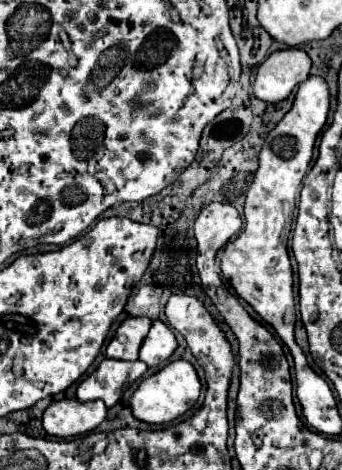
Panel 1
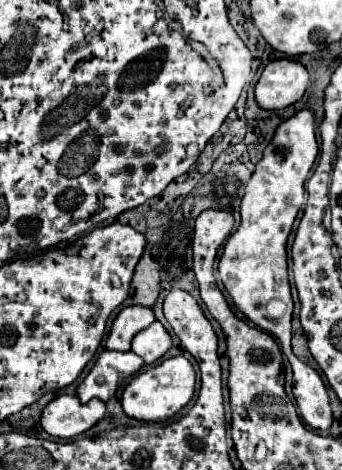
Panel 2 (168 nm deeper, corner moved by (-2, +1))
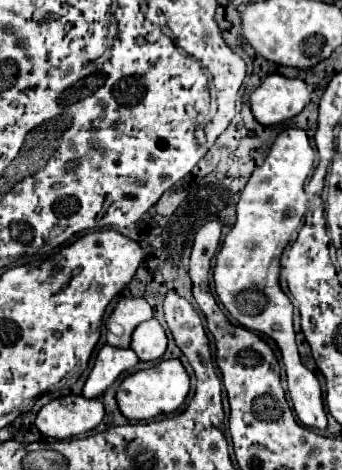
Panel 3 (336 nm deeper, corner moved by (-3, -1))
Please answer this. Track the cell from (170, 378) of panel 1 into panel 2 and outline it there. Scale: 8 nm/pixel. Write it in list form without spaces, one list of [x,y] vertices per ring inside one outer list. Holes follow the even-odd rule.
[[[185,356],[163,360],[159,366],[151,366],[137,374],[121,394],[121,406],[127,416],[143,422],[163,422],[175,416],[183,406],[191,402],[195,394],[195,370]]]

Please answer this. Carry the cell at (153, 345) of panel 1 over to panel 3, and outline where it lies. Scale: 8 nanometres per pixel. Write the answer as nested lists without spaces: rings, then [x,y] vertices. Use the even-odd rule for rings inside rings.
[[[152,318],[140,324],[140,328],[136,328],[130,348],[138,354],[140,360],[154,362],[162,358],[162,354],[166,352],[166,344],[168,344],[168,338],[166,338],[164,328],[160,326],[156,318]]]

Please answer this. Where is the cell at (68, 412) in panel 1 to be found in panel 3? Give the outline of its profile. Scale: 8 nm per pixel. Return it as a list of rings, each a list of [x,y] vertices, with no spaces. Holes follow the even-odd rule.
[[[62,396],[46,404],[36,416],[36,428],[50,438],[66,440],[94,430],[104,418],[100,400],[84,400],[84,396]]]

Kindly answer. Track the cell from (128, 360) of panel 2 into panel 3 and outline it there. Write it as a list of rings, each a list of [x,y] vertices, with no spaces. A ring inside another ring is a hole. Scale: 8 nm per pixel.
[[[102,346],[102,350],[96,356],[96,364],[84,384],[82,396],[84,398],[98,398],[102,396],[114,382],[116,378],[126,372],[132,370],[138,364],[138,356],[134,354],[134,350],[130,348],[114,348],[114,346]]]

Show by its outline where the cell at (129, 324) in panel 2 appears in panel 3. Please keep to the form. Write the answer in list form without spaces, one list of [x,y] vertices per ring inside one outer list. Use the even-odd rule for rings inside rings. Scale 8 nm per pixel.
[[[124,298],[116,304],[112,316],[106,322],[106,338],[110,346],[130,348],[132,332],[138,324],[152,318],[152,308],[144,298]]]

